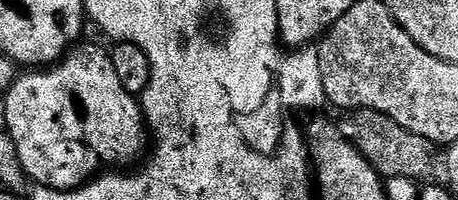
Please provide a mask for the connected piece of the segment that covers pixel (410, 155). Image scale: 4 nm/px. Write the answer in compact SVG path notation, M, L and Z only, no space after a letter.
M354 110L345 119L340 119L339 129L376 168L382 179L422 180L433 170L433 157L436 156L438 147L423 136L403 128L403 124L395 124L395 120L391 120L391 116L383 116L383 112Z

